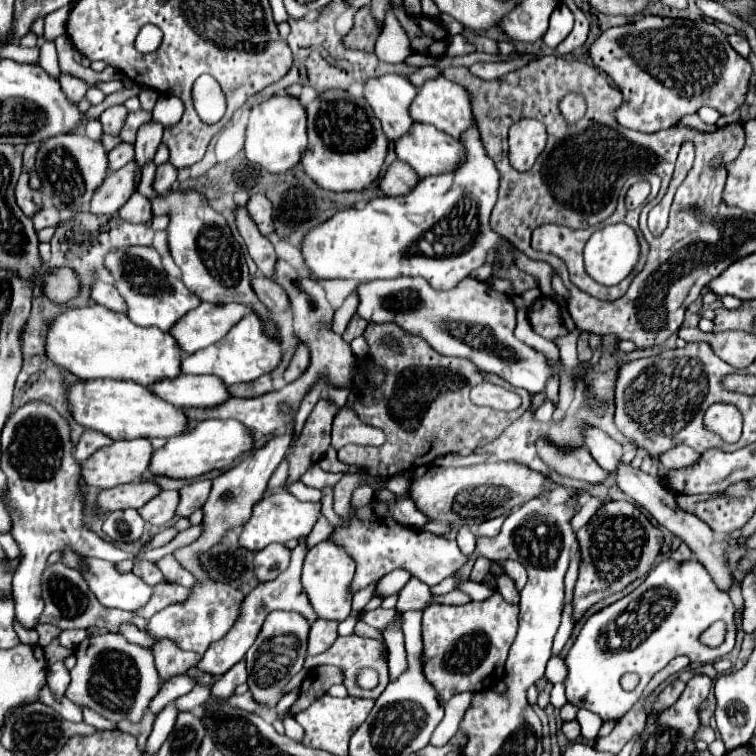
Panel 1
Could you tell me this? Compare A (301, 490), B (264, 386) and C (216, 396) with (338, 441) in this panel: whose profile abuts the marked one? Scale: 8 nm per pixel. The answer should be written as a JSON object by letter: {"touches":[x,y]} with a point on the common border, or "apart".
{"A":"apart","B":"apart","C":"apart"}

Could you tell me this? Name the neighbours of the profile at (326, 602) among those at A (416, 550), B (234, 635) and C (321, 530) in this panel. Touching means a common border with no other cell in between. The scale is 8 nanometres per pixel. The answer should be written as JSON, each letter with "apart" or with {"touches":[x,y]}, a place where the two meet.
{"A":{"touches":[353,562]},"B":{"touches":[303,587]},"C":{"touches":[317,544]}}

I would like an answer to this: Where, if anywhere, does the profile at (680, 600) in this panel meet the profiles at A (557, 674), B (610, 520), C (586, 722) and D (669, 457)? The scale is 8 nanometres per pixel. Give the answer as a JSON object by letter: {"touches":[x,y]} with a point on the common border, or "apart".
{"A":{"touches":[566,670]},"B":{"touches":[650,569]},"C":{"touches":[592,712]},"D":"apart"}

